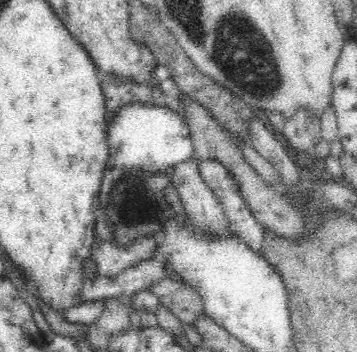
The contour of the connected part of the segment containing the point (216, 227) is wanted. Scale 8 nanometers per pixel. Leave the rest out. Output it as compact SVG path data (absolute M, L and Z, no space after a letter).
M198 158L182 161L174 166L174 172L171 175L171 184L176 189L185 210L185 222L187 222L185 228L187 232L193 232L196 237L208 237L208 239L233 237L235 233L232 231L232 221L226 217L216 194L199 175L200 162Z

